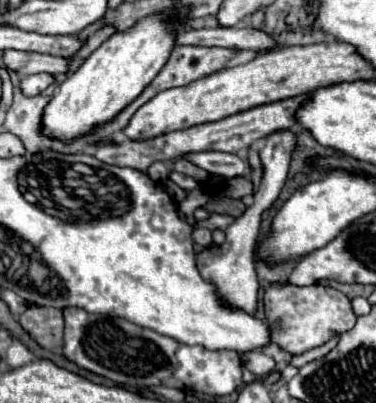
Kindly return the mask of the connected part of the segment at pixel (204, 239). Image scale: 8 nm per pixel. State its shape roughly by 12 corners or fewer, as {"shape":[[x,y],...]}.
{"shape":[[194,228],[192,238],[204,248],[212,244],[212,232]]}

